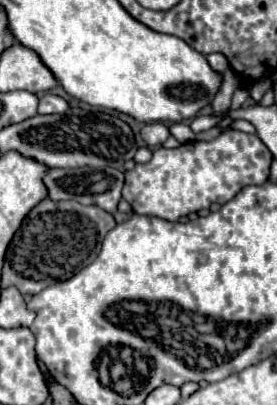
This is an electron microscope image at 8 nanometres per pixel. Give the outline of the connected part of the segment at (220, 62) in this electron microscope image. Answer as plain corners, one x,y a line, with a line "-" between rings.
213,52
213,54
207,54
207,62
217,70
217,72
225,72
227,68
229,68
229,62
227,62
227,58
225,58
225,54
221,54
221,52

